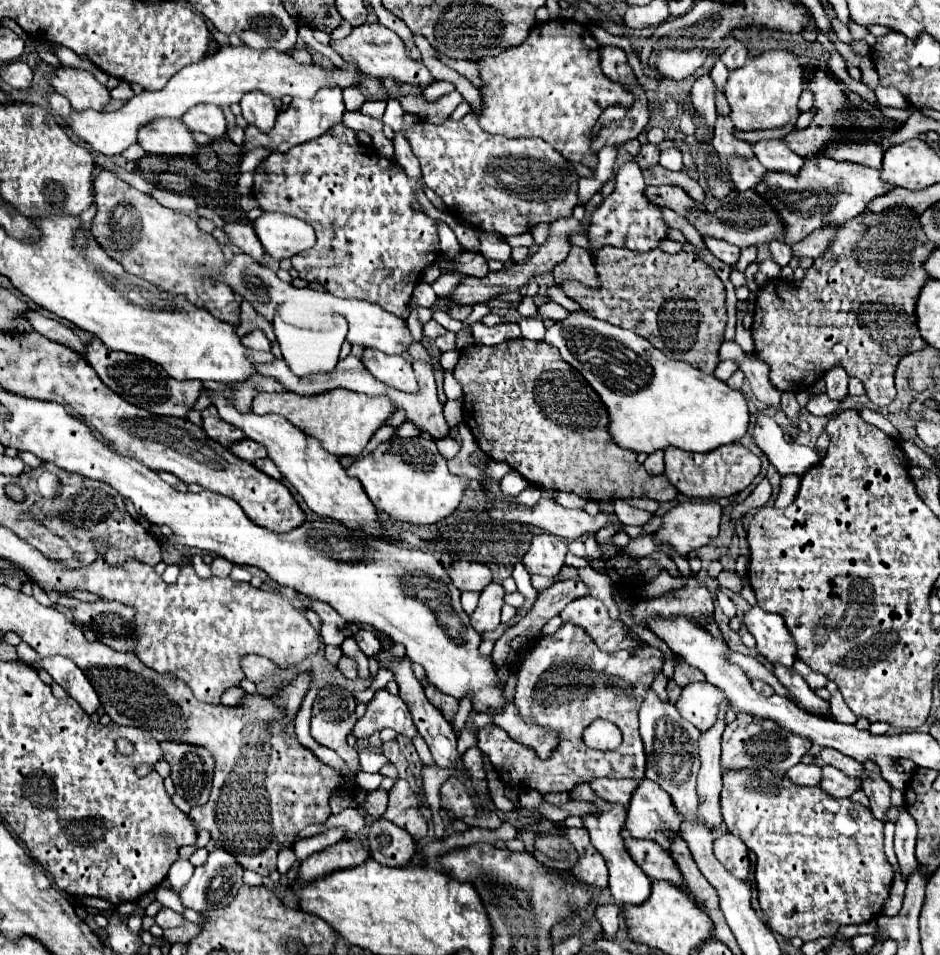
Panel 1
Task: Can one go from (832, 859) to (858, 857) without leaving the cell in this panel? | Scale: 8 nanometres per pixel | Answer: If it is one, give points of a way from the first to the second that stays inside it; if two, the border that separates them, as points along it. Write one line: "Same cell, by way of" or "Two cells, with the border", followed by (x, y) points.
Same cell, by way of (855, 860)

